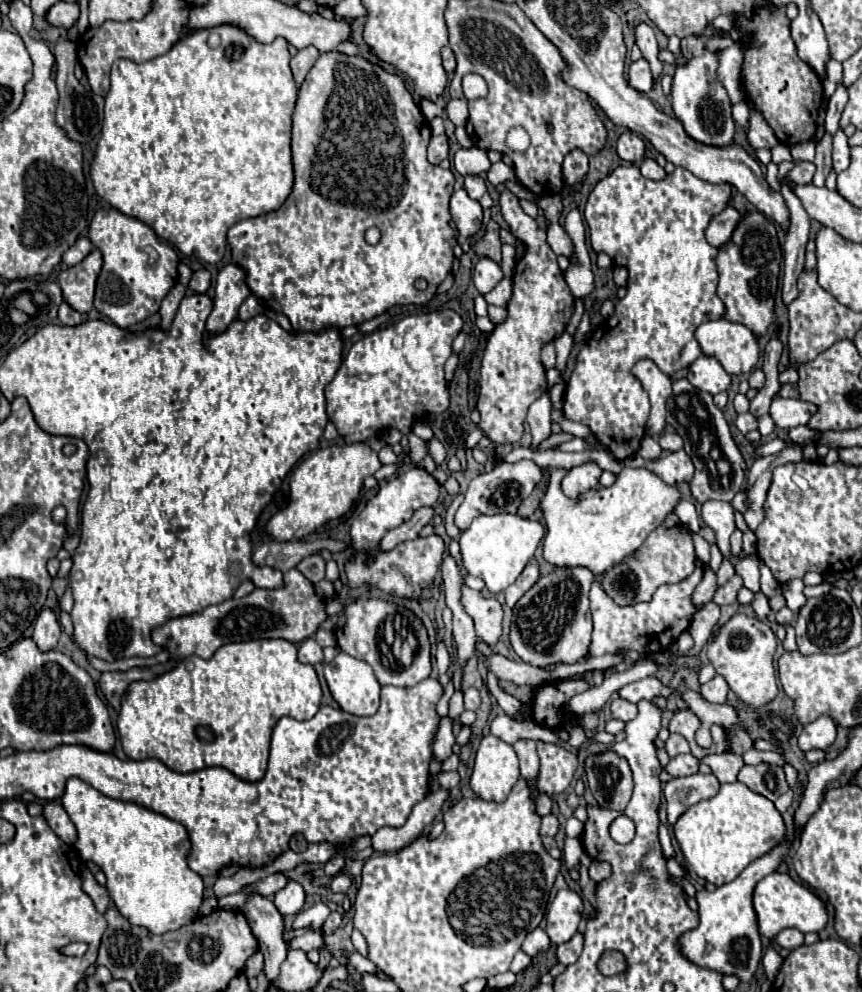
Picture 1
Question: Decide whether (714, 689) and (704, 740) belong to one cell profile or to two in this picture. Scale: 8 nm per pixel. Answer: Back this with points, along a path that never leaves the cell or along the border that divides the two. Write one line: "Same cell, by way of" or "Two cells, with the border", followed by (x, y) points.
Two cells, with the border (700, 691), (701, 696), (703, 696), (703, 698), (705, 698), (705, 700), (708, 700), (709, 702), (725, 703), (726, 701), (728, 701)

